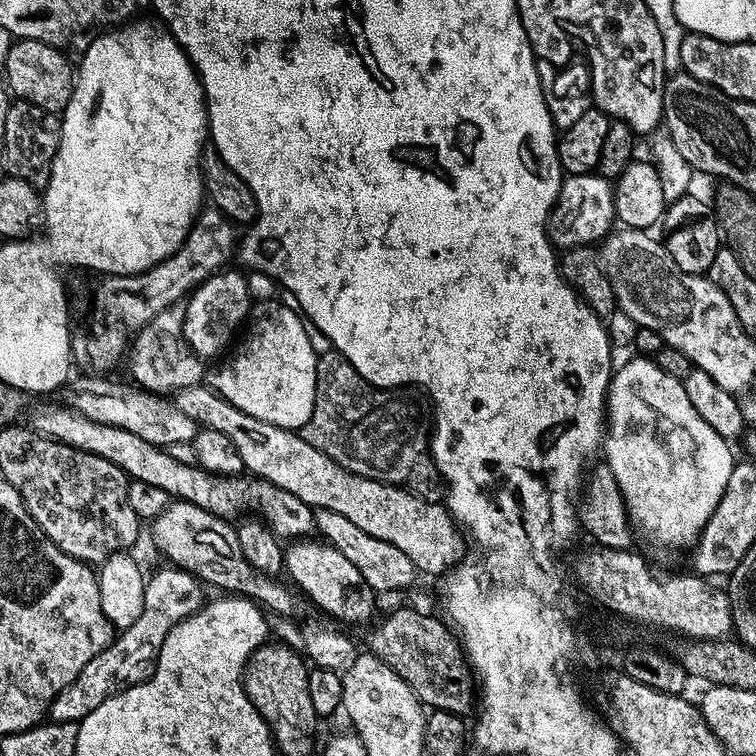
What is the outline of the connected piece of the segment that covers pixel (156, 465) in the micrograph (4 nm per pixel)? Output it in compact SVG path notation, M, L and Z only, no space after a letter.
M40 404L32 413L30 412L27 413L27 416L29 415L27 423L33 432L62 442L66 446L98 454L98 458L114 462L114 466L118 466L118 470L122 470L132 480L146 482L150 486L159 486L161 490L166 490L170 498L197 504L202 506L202 510L225 518L255 514L265 524L270 525L276 536L288 542L313 535L316 527L314 509L306 502L302 502L302 498L294 498L294 494L270 482L253 478L248 474L218 476L215 472L207 472L205 468L196 464L177 462L161 445L146 442L146 438L138 438L138 434L122 430L122 426L106 426L94 422L71 406L63 408L60 404Z

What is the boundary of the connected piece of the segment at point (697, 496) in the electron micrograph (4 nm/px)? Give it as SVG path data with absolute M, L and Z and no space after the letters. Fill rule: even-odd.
M635 358L615 369L608 388L606 405L606 435L602 452L618 482L628 518L635 531L664 548L684 548L695 545L709 518L714 514L734 469L732 447L694 410L686 394L684 382L666 374L652 358Z

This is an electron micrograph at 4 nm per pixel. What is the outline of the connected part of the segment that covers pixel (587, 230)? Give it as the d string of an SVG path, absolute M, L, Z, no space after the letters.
M587 172L581 176L565 175L556 207L548 217L548 234L557 249L567 250L583 244L595 245L611 233L615 224L615 187L607 177L596 172Z

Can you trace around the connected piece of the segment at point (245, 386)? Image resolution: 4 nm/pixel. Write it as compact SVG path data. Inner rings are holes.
M273 298L257 303L250 313L250 319L238 343L231 349L232 361L229 362L228 368L220 368L213 374L210 381L212 391L226 398L226 402L238 406L242 414L250 414L250 418L270 422L270 426L279 428L303 429L304 424L310 422L310 414L314 410L318 355L314 346L310 346L310 334L306 334L304 322L305 317L299 311L291 309L279 299Z

